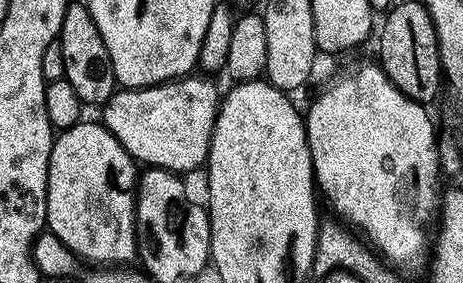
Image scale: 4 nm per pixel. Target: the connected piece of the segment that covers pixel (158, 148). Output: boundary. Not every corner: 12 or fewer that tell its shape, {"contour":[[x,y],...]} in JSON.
{"contour":[[209,77],[118,88],[102,125],[135,163],[205,167]]}

